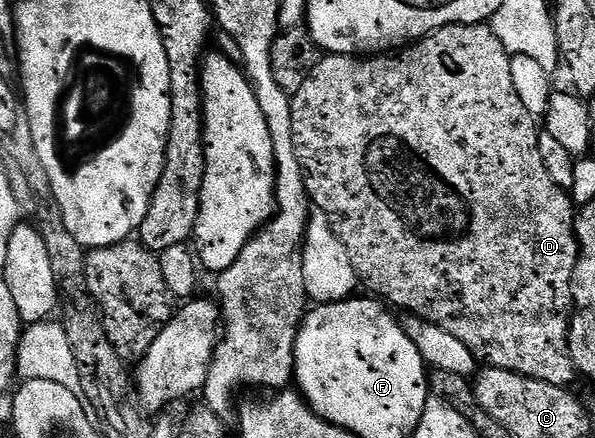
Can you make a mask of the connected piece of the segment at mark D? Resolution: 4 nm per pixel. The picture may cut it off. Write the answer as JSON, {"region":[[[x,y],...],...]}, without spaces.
{"region":[[[486,23],[481,25],[445,25],[444,28],[437,29],[435,33],[431,33],[429,37],[424,37],[420,41],[411,43],[393,55],[323,56],[319,60],[318,66],[312,71],[312,75],[308,75],[308,79],[304,79],[304,87],[300,87],[300,91],[296,91],[291,96],[292,147],[296,147],[296,160],[300,163],[300,171],[304,175],[304,187],[311,199],[313,208],[317,212],[323,213],[330,220],[334,234],[338,236],[340,243],[344,243],[344,247],[348,251],[348,259],[354,268],[355,278],[360,282],[361,288],[362,285],[366,288],[363,290],[367,294],[381,299],[387,306],[393,307],[395,310],[407,309],[405,311],[407,314],[422,317],[426,321],[436,323],[436,327],[444,327],[444,331],[456,335],[456,339],[460,339],[460,343],[464,343],[464,347],[468,347],[468,351],[472,351],[472,355],[483,366],[495,365],[501,369],[516,371],[525,377],[540,379],[544,383],[570,387],[573,386],[574,377],[576,378],[574,360],[570,357],[570,318],[574,312],[574,296],[572,295],[572,283],[570,280],[578,262],[578,236],[574,230],[576,206],[567,190],[561,189],[556,183],[552,183],[552,178],[548,175],[547,168],[544,167],[544,162],[540,157],[540,150],[537,146],[540,129],[539,126],[534,126],[537,125],[536,119],[530,114],[528,107],[524,107],[524,103],[520,103],[520,95],[516,95],[516,86],[512,83],[510,58],[511,54],[509,51],[505,49],[503,43],[494,34],[491,26]]]}

